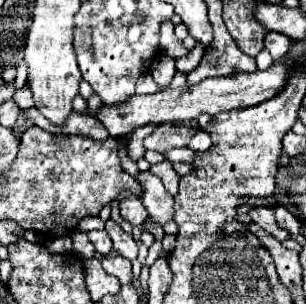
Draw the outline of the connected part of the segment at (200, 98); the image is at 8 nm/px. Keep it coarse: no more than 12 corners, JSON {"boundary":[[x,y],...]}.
{"boundary":[[288,64],[160,88],[102,106],[110,136],[148,122],[256,106],[286,84]]}

